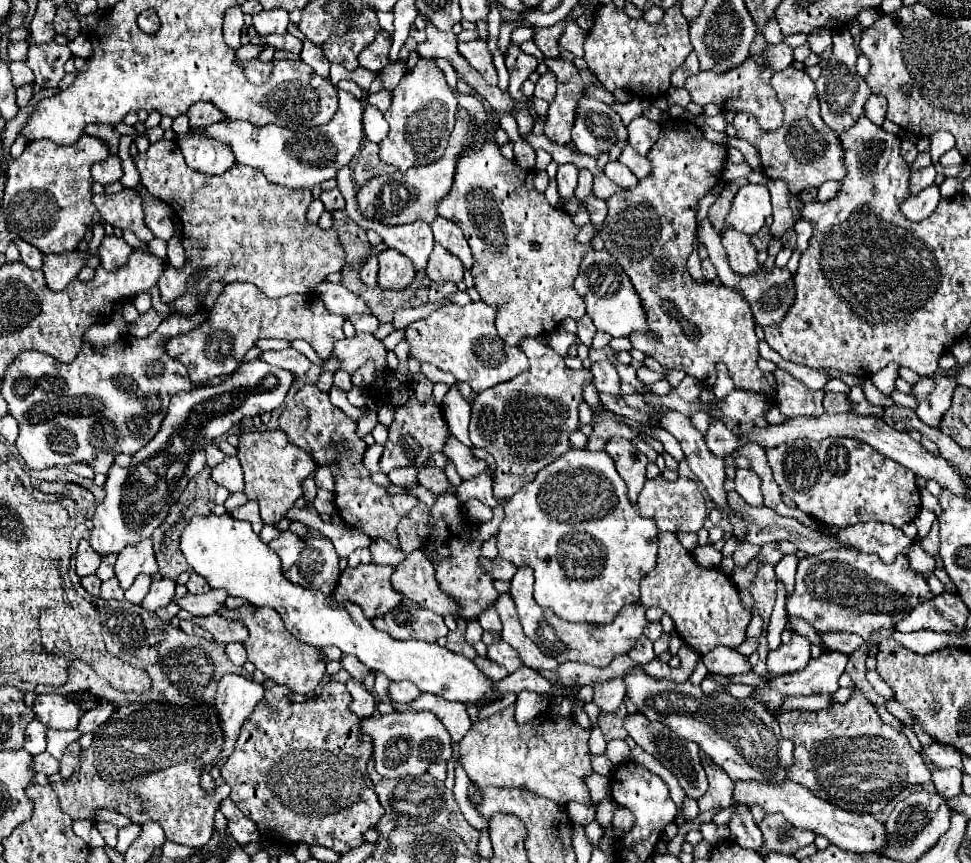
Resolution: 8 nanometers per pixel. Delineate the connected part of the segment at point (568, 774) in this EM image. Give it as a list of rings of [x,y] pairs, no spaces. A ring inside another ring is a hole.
[[[511,704],[503,712],[475,722],[459,742],[463,770],[481,788],[527,788],[559,806],[569,802],[591,806],[593,802],[585,784],[585,778],[593,774],[587,744],[589,734],[591,728],[581,728],[571,718],[559,716],[553,708],[519,724],[515,720],[515,704]]]

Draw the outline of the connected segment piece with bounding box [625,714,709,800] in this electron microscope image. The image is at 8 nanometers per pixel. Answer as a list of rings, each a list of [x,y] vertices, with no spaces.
[[[633,714],[633,716],[627,716],[625,718],[625,728],[629,732],[629,736],[637,742],[637,746],[641,746],[645,752],[649,752],[651,756],[655,756],[667,770],[671,770],[681,788],[685,790],[685,794],[693,800],[699,800],[707,788],[709,788],[709,782],[707,782],[707,776],[703,774],[703,768],[699,766],[699,746],[695,746],[695,742],[687,742],[685,738],[679,738],[675,732],[669,730],[669,726],[661,724],[661,722],[651,722],[647,720],[643,714]]]

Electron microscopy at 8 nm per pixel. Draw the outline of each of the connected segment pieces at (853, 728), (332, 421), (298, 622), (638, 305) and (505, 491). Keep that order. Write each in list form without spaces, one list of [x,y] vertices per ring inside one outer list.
[[[855,690],[845,704],[817,712],[783,712],[777,722],[781,734],[795,744],[795,764],[787,768],[787,778],[843,810],[877,814],[903,788],[931,780],[931,770],[911,748],[907,736],[885,724],[861,690]]]
[[[303,386],[281,412],[279,426],[283,432],[287,432],[291,442],[307,450],[321,466],[329,466],[333,470],[335,504],[345,524],[367,534],[371,542],[385,540],[395,550],[399,550],[397,524],[417,506],[419,500],[411,494],[387,494],[383,486],[375,486],[369,480],[369,470],[361,464],[365,442],[355,434],[355,420],[345,416],[343,410],[339,410],[337,406],[333,406],[327,392],[321,392],[317,386]]]
[[[229,514],[193,516],[183,530],[179,548],[187,564],[201,574],[211,588],[225,588],[231,596],[241,596],[255,606],[273,608],[283,618],[285,628],[297,640],[309,646],[319,650],[337,646],[343,654],[359,658],[371,672],[381,672],[391,682],[409,680],[421,692],[437,694],[445,700],[477,704],[483,698],[501,698],[493,692],[491,680],[477,670],[473,660],[441,648],[439,644],[393,640],[385,632],[379,632],[357,604],[337,602],[333,596],[327,596],[321,590],[303,588],[287,580],[277,552],[261,542],[261,538],[251,530],[249,522],[235,520]]]
[[[595,250],[583,258],[581,272],[575,278],[575,290],[583,296],[587,316],[593,320],[597,330],[607,332],[613,338],[629,338],[633,332],[647,332],[647,314],[643,302],[635,292],[631,278],[607,250]]]
[[[523,338],[519,348],[529,358],[529,370],[509,382],[487,388],[471,404],[469,438],[475,448],[483,448],[495,458],[495,498],[513,496],[525,484],[533,482],[543,466],[571,448],[569,436],[579,430],[577,408],[583,402],[583,390],[587,384],[593,384],[589,368],[569,370],[561,362],[561,356],[537,338]]]

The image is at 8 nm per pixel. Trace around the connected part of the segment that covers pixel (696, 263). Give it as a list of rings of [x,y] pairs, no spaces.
[[[695,242],[695,250],[693,250],[693,252],[691,252],[691,256],[689,256],[687,268],[689,268],[689,274],[693,276],[693,280],[707,282],[707,280],[703,280],[703,274],[701,274],[701,260],[699,260],[699,256],[697,256],[697,242]]]

